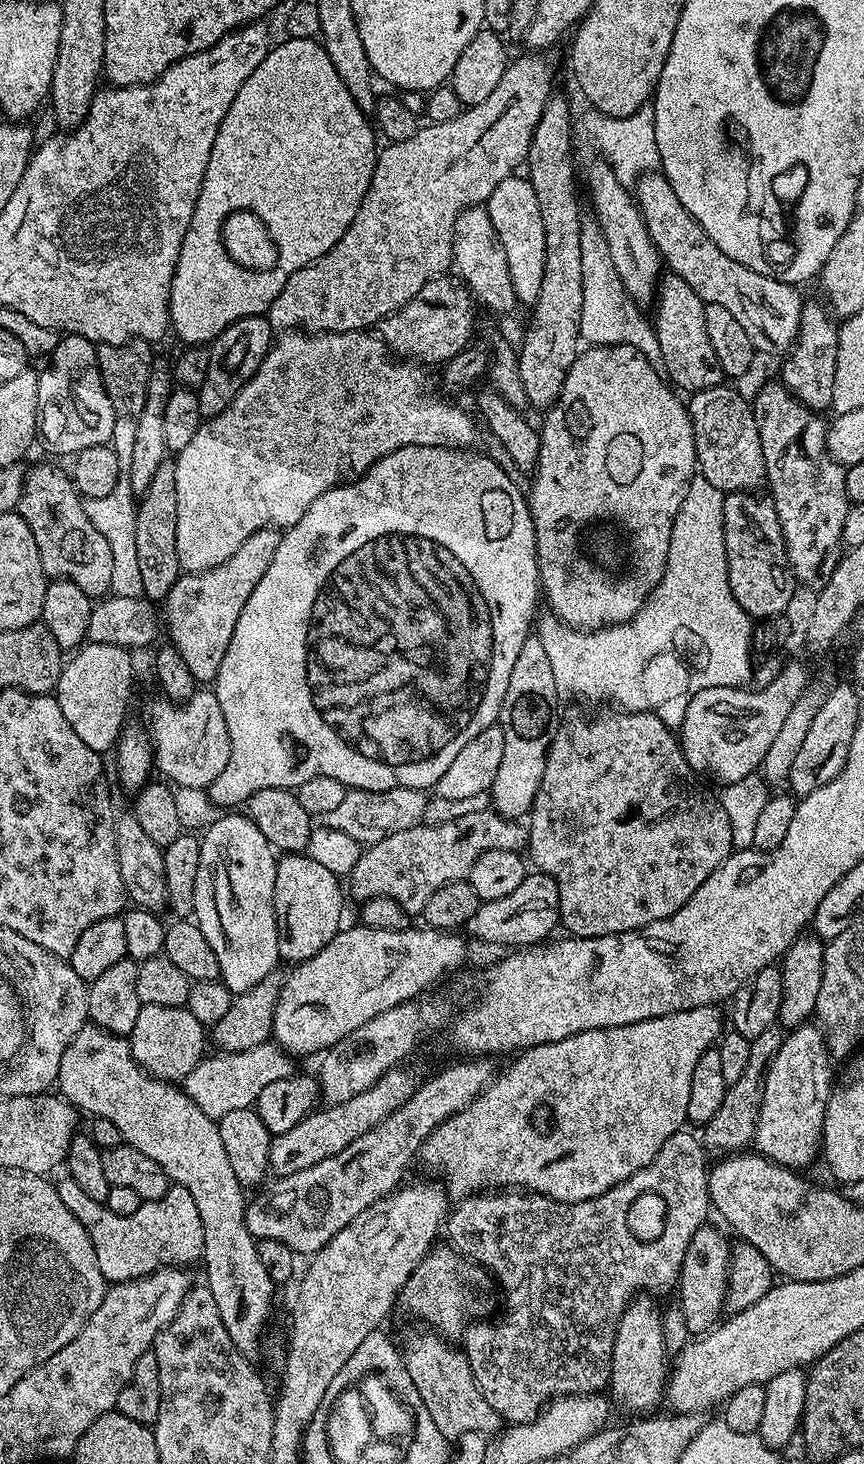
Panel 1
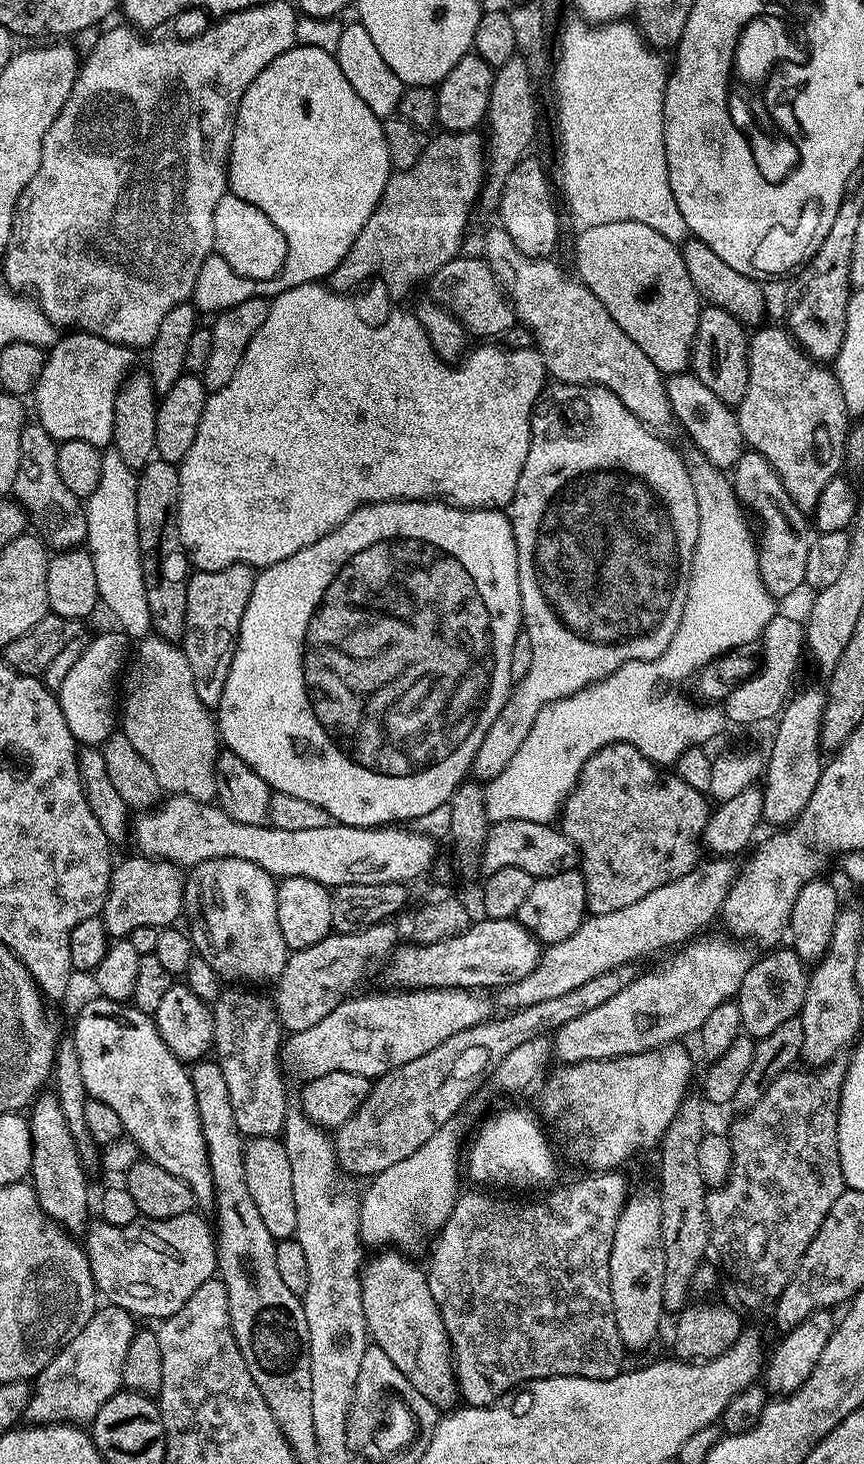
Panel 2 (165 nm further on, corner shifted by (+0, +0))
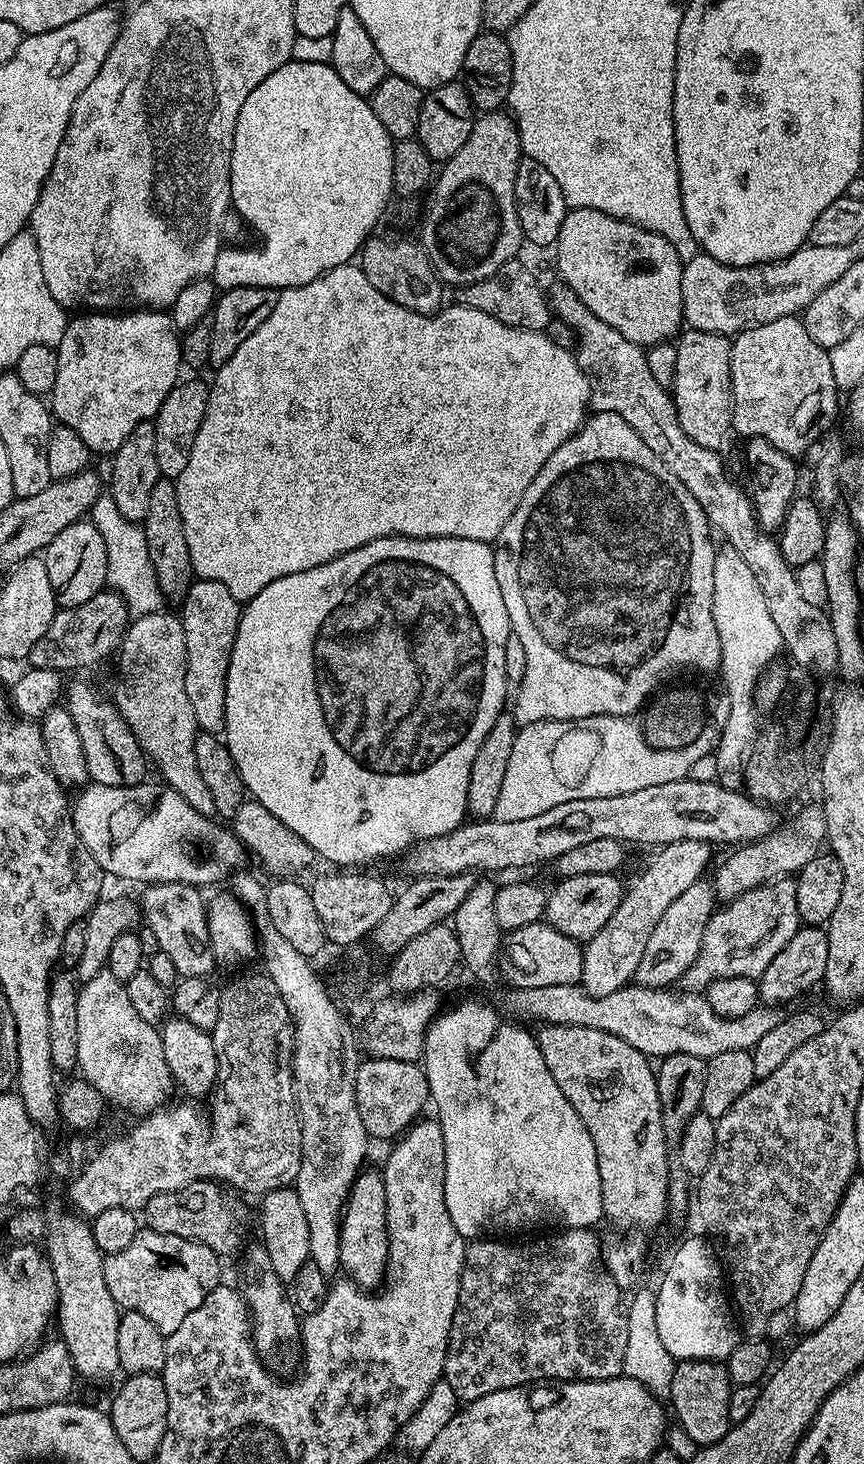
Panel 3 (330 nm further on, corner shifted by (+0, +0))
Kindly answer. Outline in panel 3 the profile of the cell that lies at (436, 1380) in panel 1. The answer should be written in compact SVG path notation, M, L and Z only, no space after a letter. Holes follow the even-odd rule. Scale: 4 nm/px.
M361 1171L348 1192L348 1201L340 1214L340 1268L343 1275L365 1290L376 1290L385 1283L388 1270L388 1227L386 1226L386 1186L384 1177L379 1171Z

